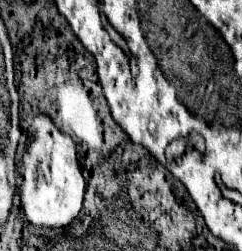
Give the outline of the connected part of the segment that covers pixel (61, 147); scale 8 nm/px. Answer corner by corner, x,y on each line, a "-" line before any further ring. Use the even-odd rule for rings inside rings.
37,115
33,119
33,125
29,129
29,145
27,145
27,153
23,157
23,183
21,183
21,203
23,203
23,211
25,217
39,227
49,227
49,229
59,229
59,227
67,227
81,211
83,205
83,193
85,193
85,179
81,173
81,165
77,161
77,149
75,143
69,135
61,133
47,115

